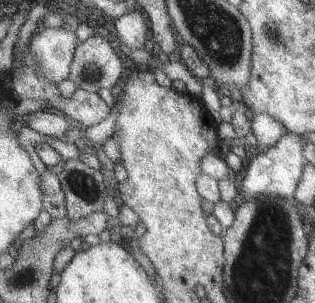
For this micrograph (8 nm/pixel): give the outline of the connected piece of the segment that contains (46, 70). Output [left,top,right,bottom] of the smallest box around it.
[31,27,81,85]

